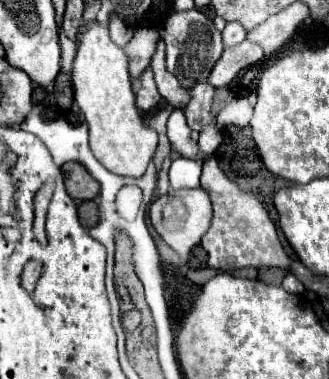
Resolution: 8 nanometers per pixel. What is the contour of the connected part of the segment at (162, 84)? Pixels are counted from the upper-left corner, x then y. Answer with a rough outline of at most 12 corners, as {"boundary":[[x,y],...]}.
{"boundary":[[164,42],[152,56],[156,86],[164,100],[184,108],[190,90],[166,70]]}

